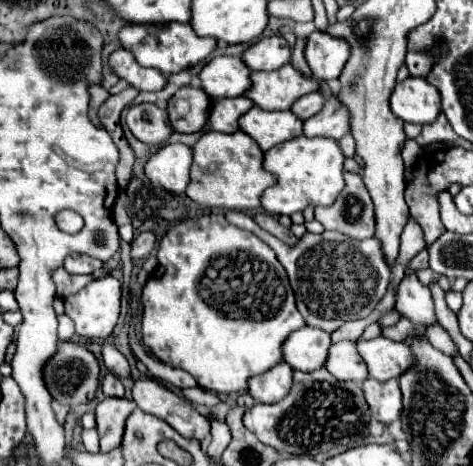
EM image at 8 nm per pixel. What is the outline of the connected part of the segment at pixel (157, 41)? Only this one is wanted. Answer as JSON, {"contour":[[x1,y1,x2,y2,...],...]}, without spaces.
{"contour":[[169,23,169,25,127,25,119,31,119,39,125,49,133,51,135,59,143,67,157,67,165,75,179,73,191,65,205,61,217,47,213,37,199,37,189,23]]}

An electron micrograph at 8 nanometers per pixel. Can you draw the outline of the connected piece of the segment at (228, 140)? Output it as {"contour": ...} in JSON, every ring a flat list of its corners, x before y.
{"contour":[[207,131,195,143,191,183,187,187,187,197,195,203,203,207,251,211,261,207,261,195,271,185,275,185,275,175,269,175,263,169,263,151,247,133,235,131,227,135,219,131]]}

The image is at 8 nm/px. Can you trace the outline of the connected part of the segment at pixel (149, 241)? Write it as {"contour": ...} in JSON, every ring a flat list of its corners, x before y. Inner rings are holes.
{"contour":[[153,231,141,233,131,243,131,257,133,259,145,259,145,257,149,257,153,253,153,249,155,249,155,241,157,241,157,237,155,237]]}

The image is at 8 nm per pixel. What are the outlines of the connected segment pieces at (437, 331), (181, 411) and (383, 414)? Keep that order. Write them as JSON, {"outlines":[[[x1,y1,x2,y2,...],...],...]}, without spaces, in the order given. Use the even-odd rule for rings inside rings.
{"outlines":[[[431,325,431,327,425,327,425,337,429,339,429,343,431,343,435,349,443,351,445,355,451,355,451,357,453,357,453,355,457,353,455,343,451,341,449,333,447,333,441,325]],[[135,379,133,401,149,415,167,421,183,437,203,441,211,433,211,423,187,399,175,395,155,379]],[[369,377,363,381,361,389,365,393,373,419,389,425,401,417,403,405,401,405,401,389,397,379,379,383,373,377]]]}

